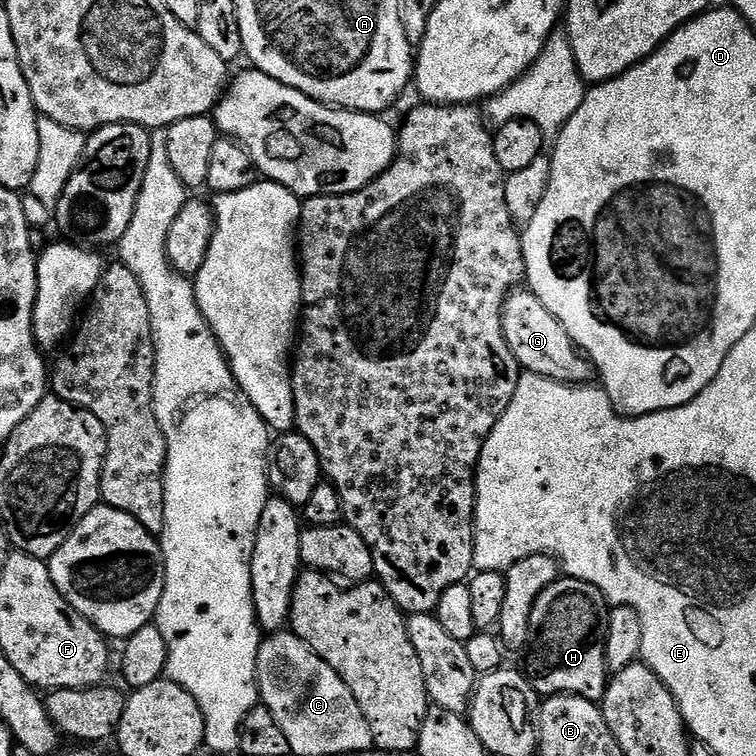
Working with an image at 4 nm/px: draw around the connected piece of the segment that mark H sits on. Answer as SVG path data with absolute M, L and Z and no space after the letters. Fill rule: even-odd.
M573 576L558 578L538 594L538 602L534 602L534 610L530 610L528 646L522 653L522 671L541 697L581 696L597 702L603 700L610 679L606 662L609 611L609 602L598 586L590 586L590 582L582 582Z

